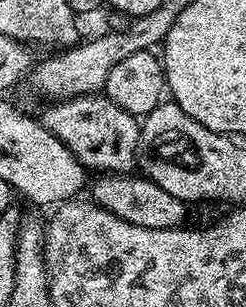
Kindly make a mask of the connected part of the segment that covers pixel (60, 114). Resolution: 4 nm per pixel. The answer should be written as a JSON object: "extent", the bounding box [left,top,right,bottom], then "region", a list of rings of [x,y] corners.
{"extent":[38,94,141,174],"region":[[[103,94],[56,100],[38,116],[41,124],[70,149],[85,169],[96,174],[128,174],[137,167],[141,121]]]}

